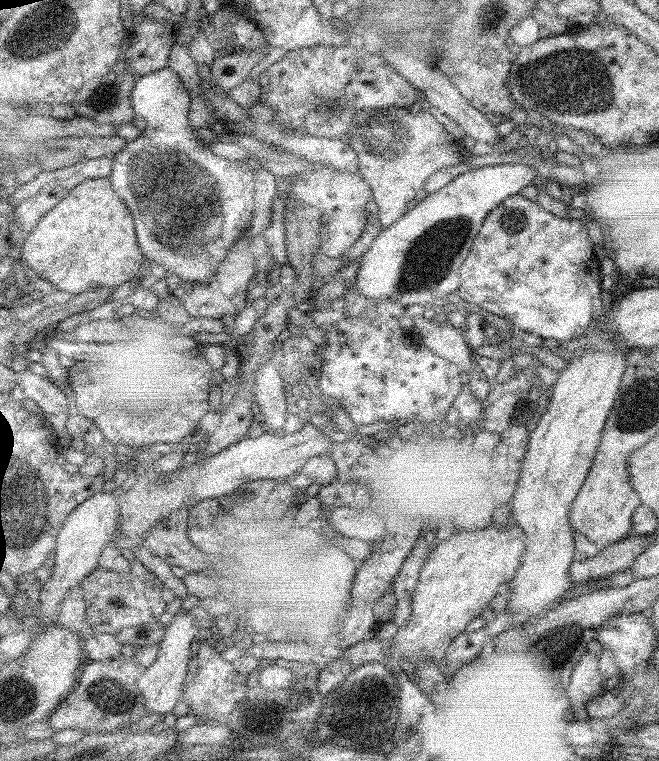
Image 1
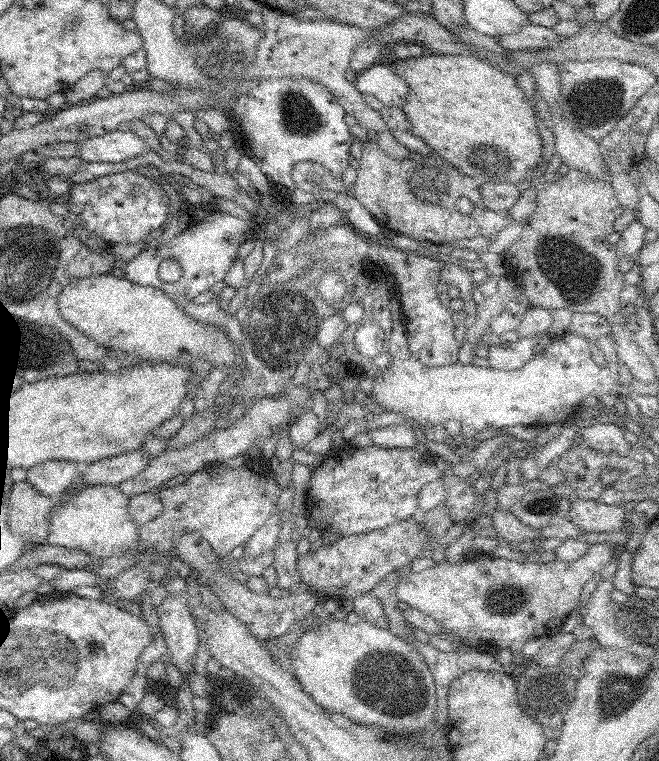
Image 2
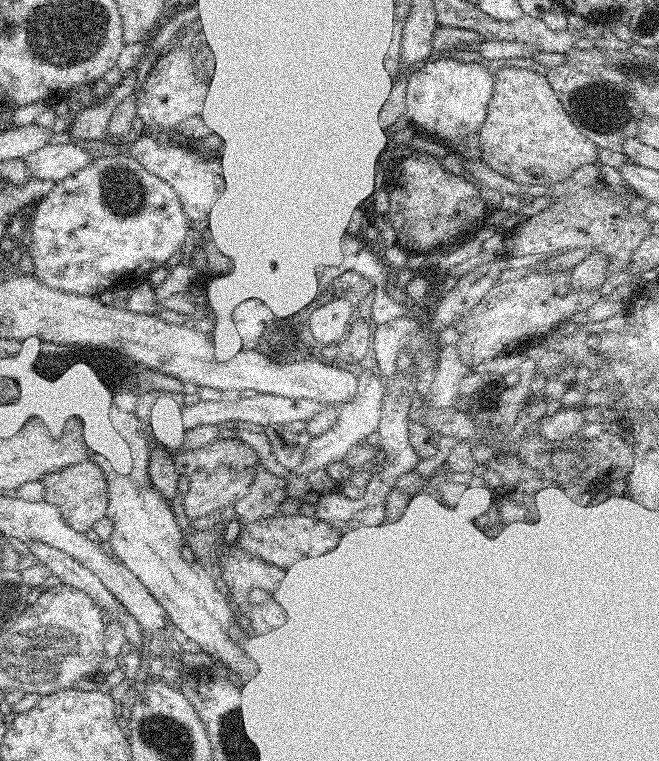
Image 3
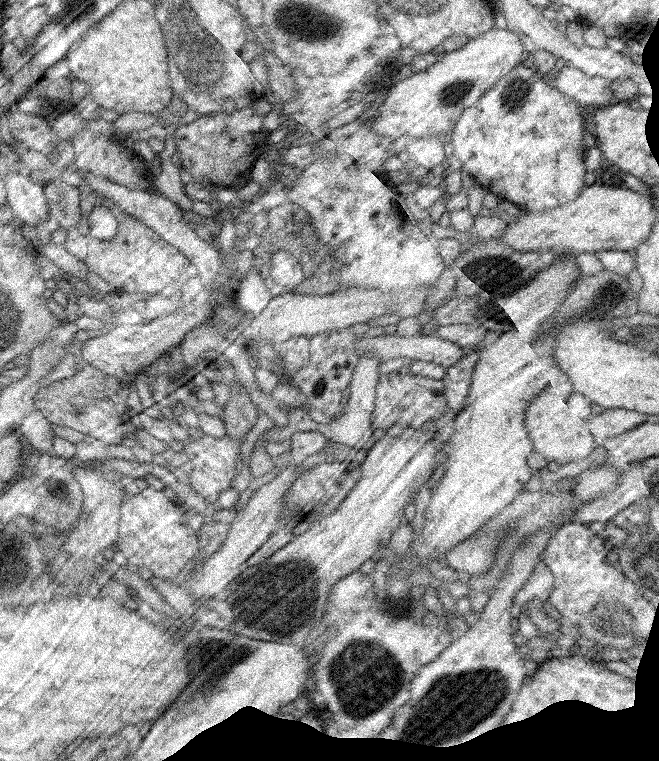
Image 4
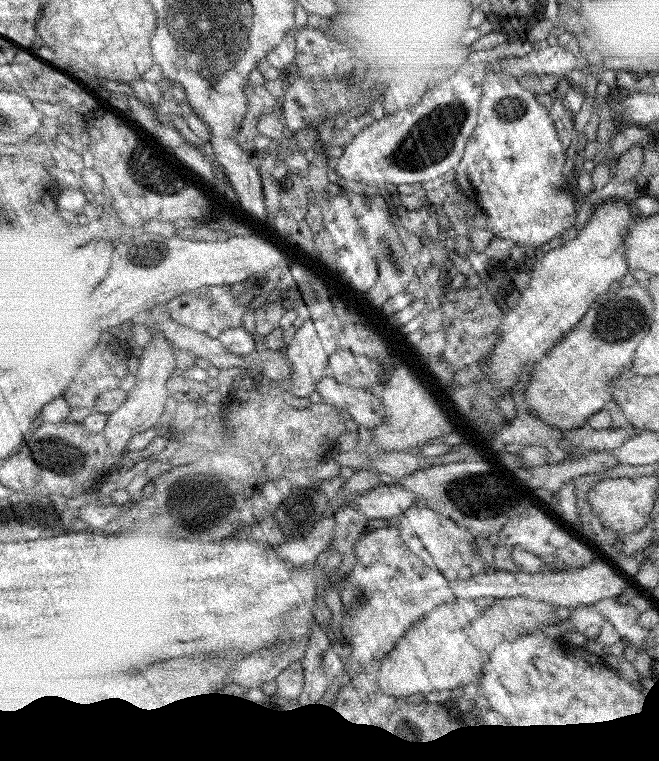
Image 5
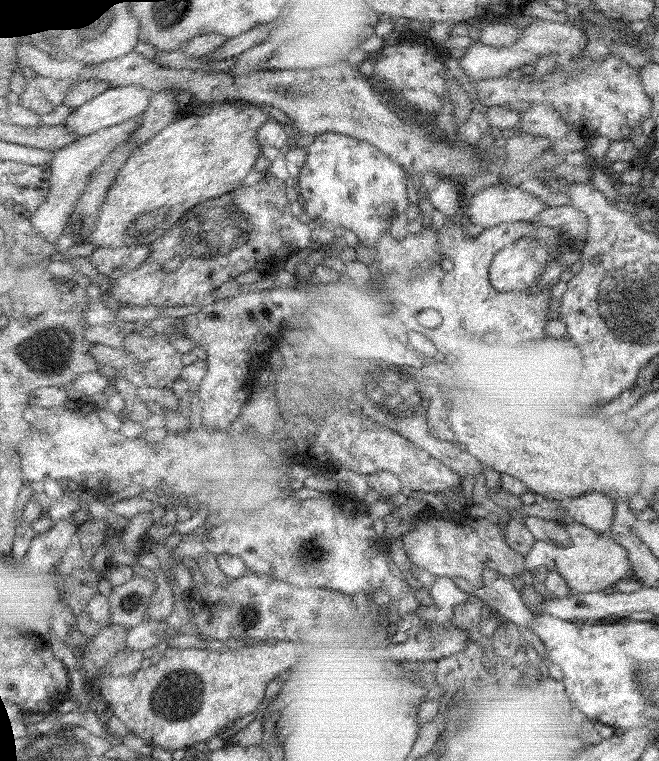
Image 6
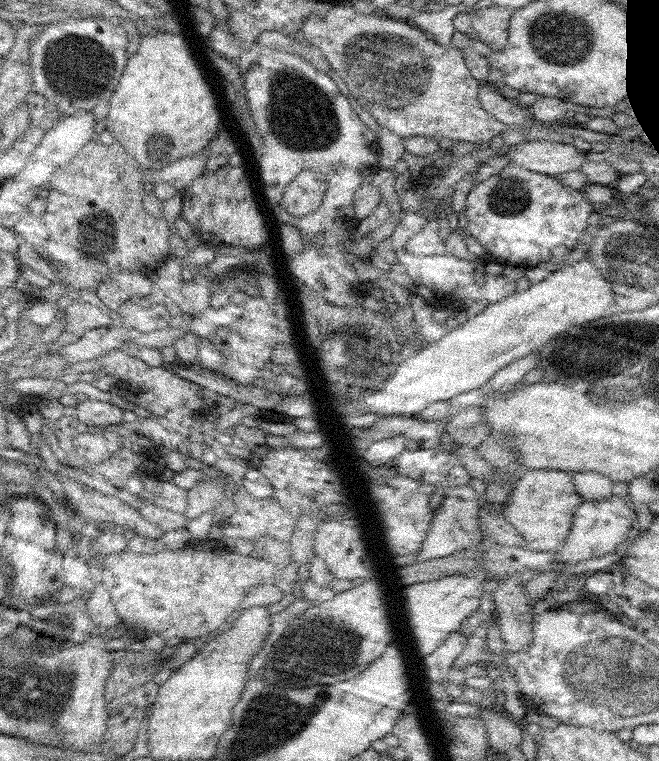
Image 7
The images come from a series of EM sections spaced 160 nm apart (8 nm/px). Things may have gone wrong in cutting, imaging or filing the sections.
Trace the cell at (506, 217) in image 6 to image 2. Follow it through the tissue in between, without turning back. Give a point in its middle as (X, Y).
(119, 146)

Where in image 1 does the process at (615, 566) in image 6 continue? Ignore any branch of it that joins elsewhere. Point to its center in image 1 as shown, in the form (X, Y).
(602, 512)

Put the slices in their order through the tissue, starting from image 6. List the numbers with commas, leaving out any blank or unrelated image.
6, 2, 7, 3, 4, 1, 5

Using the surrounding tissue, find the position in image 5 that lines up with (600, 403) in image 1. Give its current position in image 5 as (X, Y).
(570, 316)

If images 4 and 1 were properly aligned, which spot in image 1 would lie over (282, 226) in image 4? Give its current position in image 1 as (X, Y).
(292, 355)

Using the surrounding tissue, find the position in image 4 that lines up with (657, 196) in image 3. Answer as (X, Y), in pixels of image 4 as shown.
(21, 109)

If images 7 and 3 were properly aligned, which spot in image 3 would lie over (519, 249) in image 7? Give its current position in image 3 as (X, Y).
(117, 260)

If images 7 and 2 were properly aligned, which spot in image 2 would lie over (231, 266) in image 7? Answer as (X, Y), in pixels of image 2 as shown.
(427, 260)

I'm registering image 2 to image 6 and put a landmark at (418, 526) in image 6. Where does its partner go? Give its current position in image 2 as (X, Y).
(269, 490)

